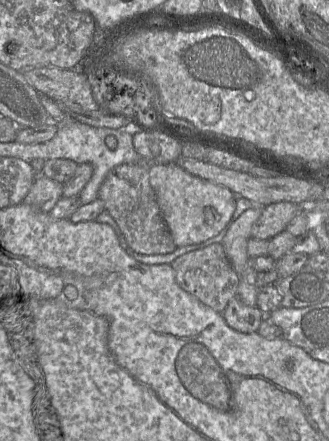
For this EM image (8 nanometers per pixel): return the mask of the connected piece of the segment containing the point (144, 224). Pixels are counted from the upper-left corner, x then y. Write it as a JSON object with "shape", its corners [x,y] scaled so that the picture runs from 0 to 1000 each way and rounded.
{"shape":[[[371,372],[343,381],[322,399],[298,433],[298,451],[316,460],[319,476],[292,494],[292,503],[319,506],[347,522],[368,560],[419,594],[477,601],[520,599],[544,580],[614,565],[647,551],[672,551],[702,508],[775,458],[717,444],[717,472],[684,517],[653,537],[614,551],[538,560],[495,494],[468,431],[456,420],[453,376]]]}

